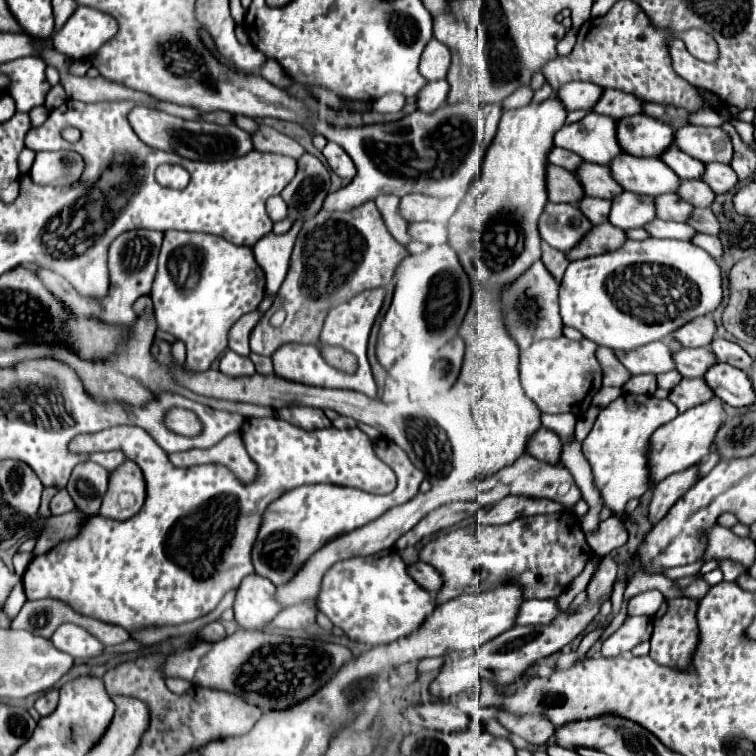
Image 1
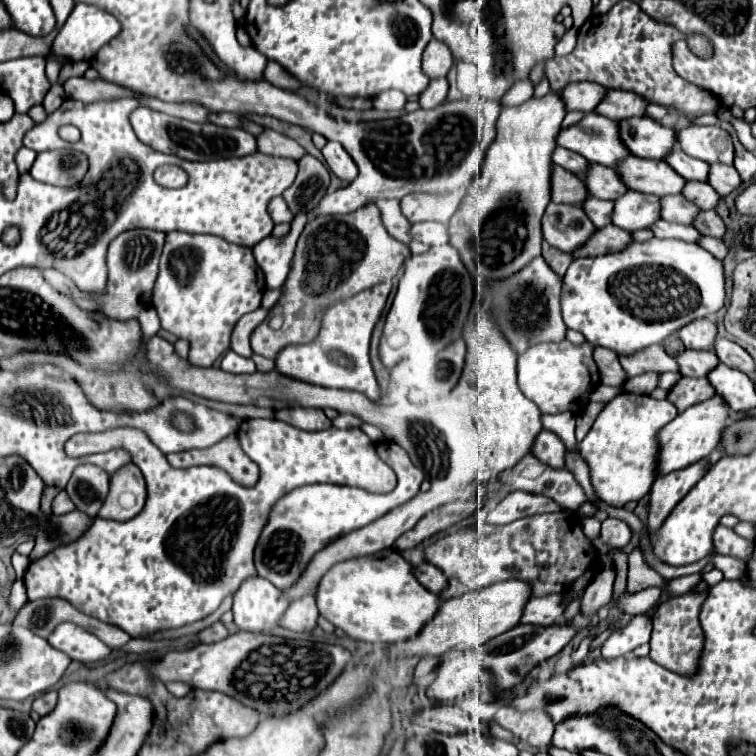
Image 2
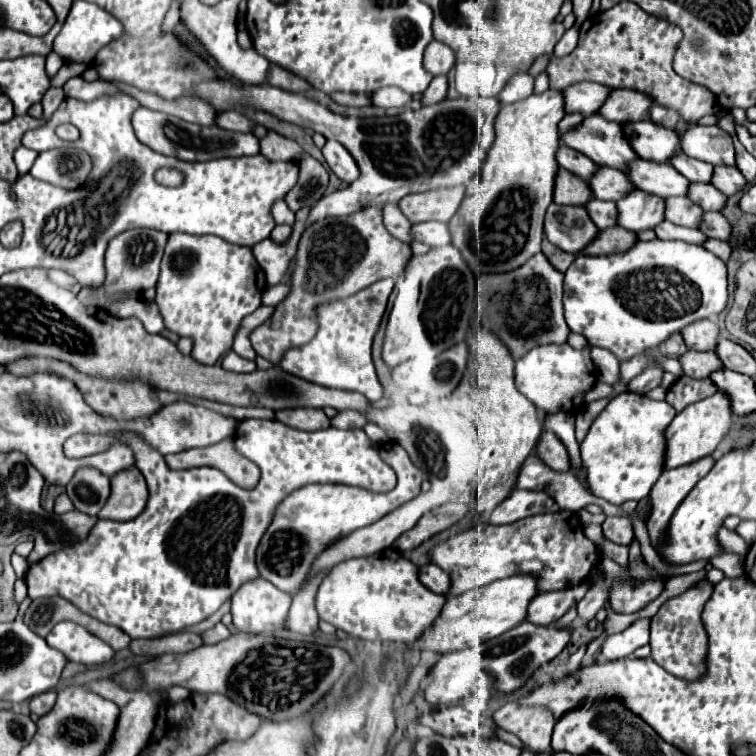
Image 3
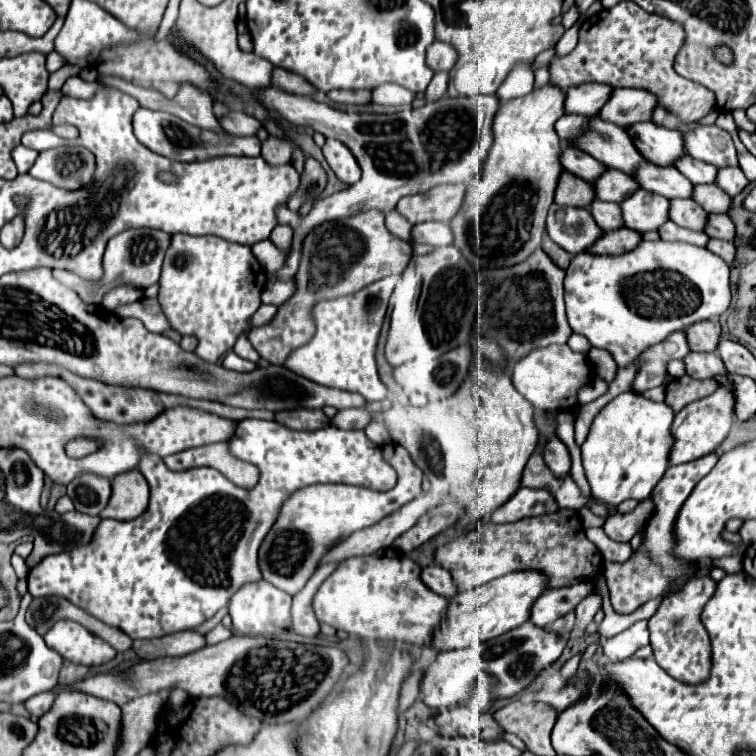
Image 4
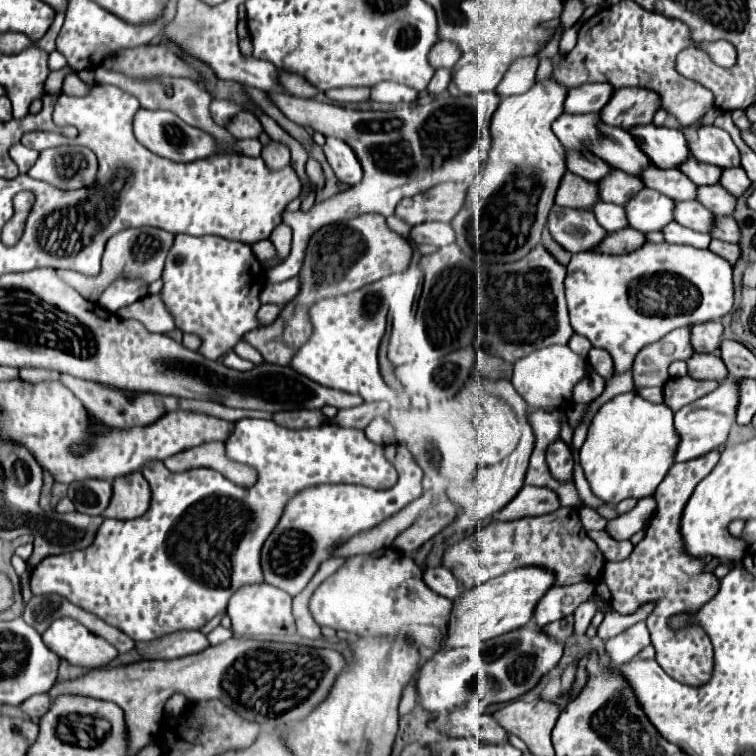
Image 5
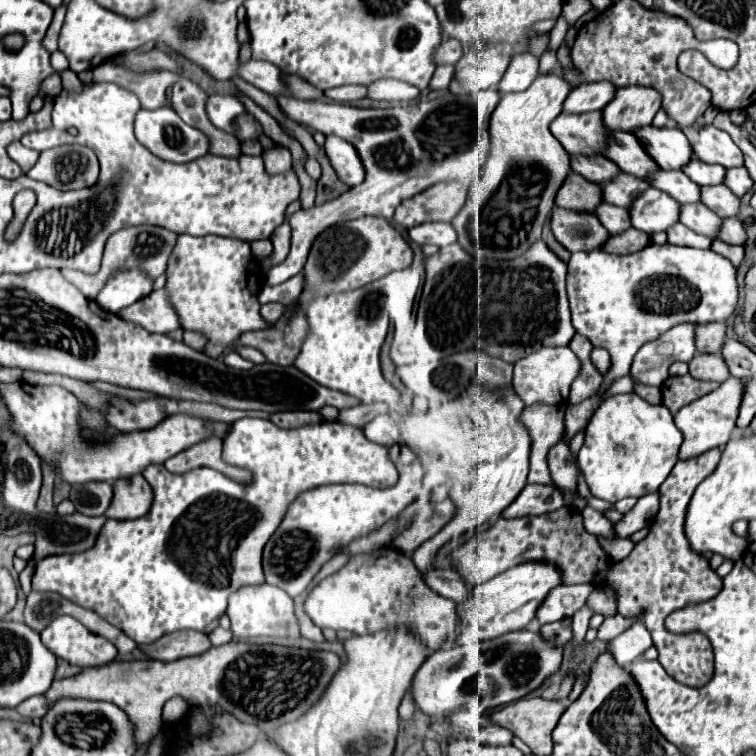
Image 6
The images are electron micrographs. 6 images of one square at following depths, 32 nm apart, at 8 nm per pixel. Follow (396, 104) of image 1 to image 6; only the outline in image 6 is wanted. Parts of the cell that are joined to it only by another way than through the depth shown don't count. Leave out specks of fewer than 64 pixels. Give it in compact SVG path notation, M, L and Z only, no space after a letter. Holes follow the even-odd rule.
M378 80L376 84L368 86L368 96L374 96L374 100L386 100L386 102L408 102L418 98L420 90L412 88L410 84L398 82L398 80Z

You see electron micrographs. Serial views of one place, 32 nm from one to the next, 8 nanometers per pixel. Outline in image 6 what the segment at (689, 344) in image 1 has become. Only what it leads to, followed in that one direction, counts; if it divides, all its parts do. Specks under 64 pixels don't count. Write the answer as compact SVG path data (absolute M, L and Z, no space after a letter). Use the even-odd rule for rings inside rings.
M722 322L696 324L696 336L694 336L696 350L702 354L718 354L724 344L724 334L726 326Z

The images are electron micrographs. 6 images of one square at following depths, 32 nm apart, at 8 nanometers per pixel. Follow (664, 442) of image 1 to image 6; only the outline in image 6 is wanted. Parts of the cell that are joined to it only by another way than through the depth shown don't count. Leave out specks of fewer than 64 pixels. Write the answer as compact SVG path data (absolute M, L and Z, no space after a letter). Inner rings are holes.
M730 376L714 392L702 396L700 400L694 400L692 404L680 408L678 414L674 414L674 424L684 438L678 452L678 460L700 456L702 452L724 446L728 442L732 428L736 426L736 412L740 408L740 384L744 384L744 380Z

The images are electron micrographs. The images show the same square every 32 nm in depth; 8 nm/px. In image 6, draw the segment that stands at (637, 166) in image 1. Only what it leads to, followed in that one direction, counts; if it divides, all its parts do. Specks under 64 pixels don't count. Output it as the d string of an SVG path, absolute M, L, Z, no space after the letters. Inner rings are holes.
M656 170L652 176L648 176L648 184L652 188L658 188L678 200L680 204L686 202L698 202L700 200L700 186L694 184L682 170Z

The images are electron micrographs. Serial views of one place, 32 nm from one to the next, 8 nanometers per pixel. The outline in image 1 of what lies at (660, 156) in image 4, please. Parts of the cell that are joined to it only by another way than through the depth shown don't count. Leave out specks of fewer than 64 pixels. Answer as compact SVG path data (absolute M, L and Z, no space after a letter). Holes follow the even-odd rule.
M634 114L616 122L616 138L620 148L632 156L660 156L672 144L674 130L662 120L646 114Z

